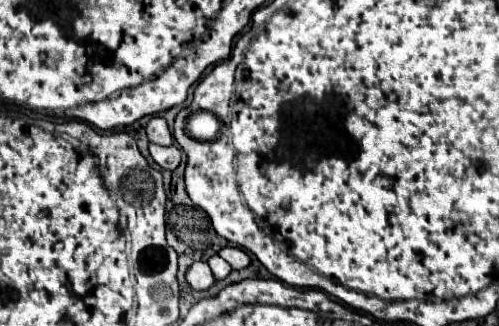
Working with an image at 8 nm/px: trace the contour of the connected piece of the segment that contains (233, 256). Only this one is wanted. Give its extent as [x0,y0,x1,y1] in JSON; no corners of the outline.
[219,247,251,271]

